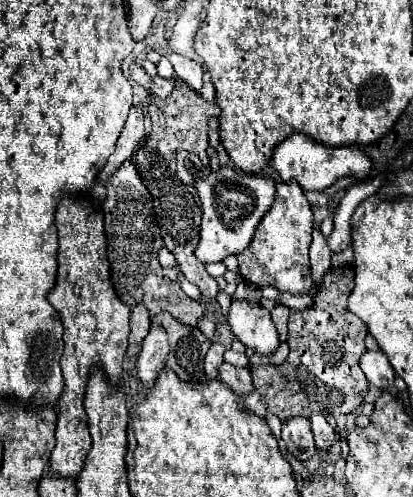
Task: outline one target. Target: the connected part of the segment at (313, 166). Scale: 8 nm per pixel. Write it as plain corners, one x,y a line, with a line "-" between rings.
295,133
275,147
275,151
269,159
269,167
279,175
281,181
295,179
305,191
323,191
341,177
365,179
369,175
369,169
371,169
371,159
353,145
327,147
323,143
317,143
309,135

